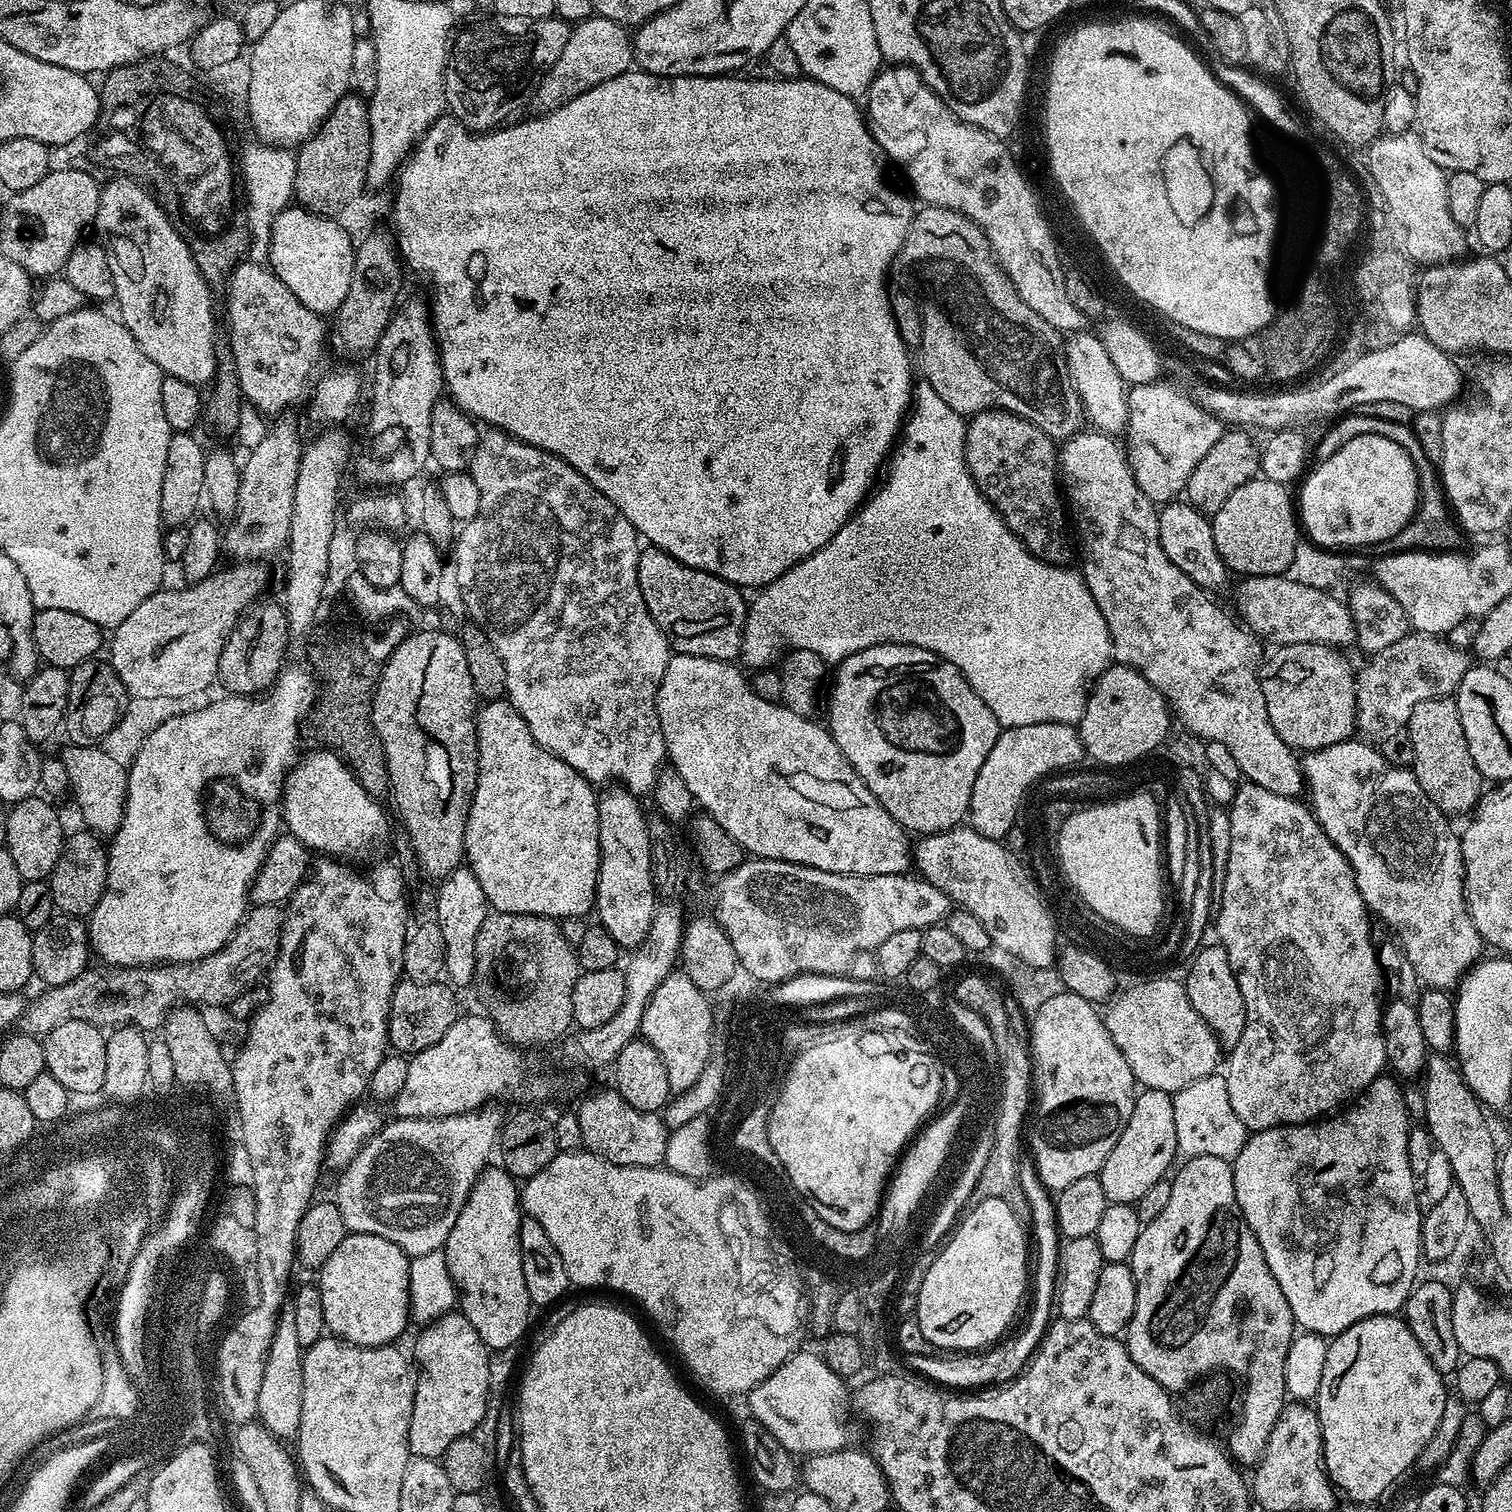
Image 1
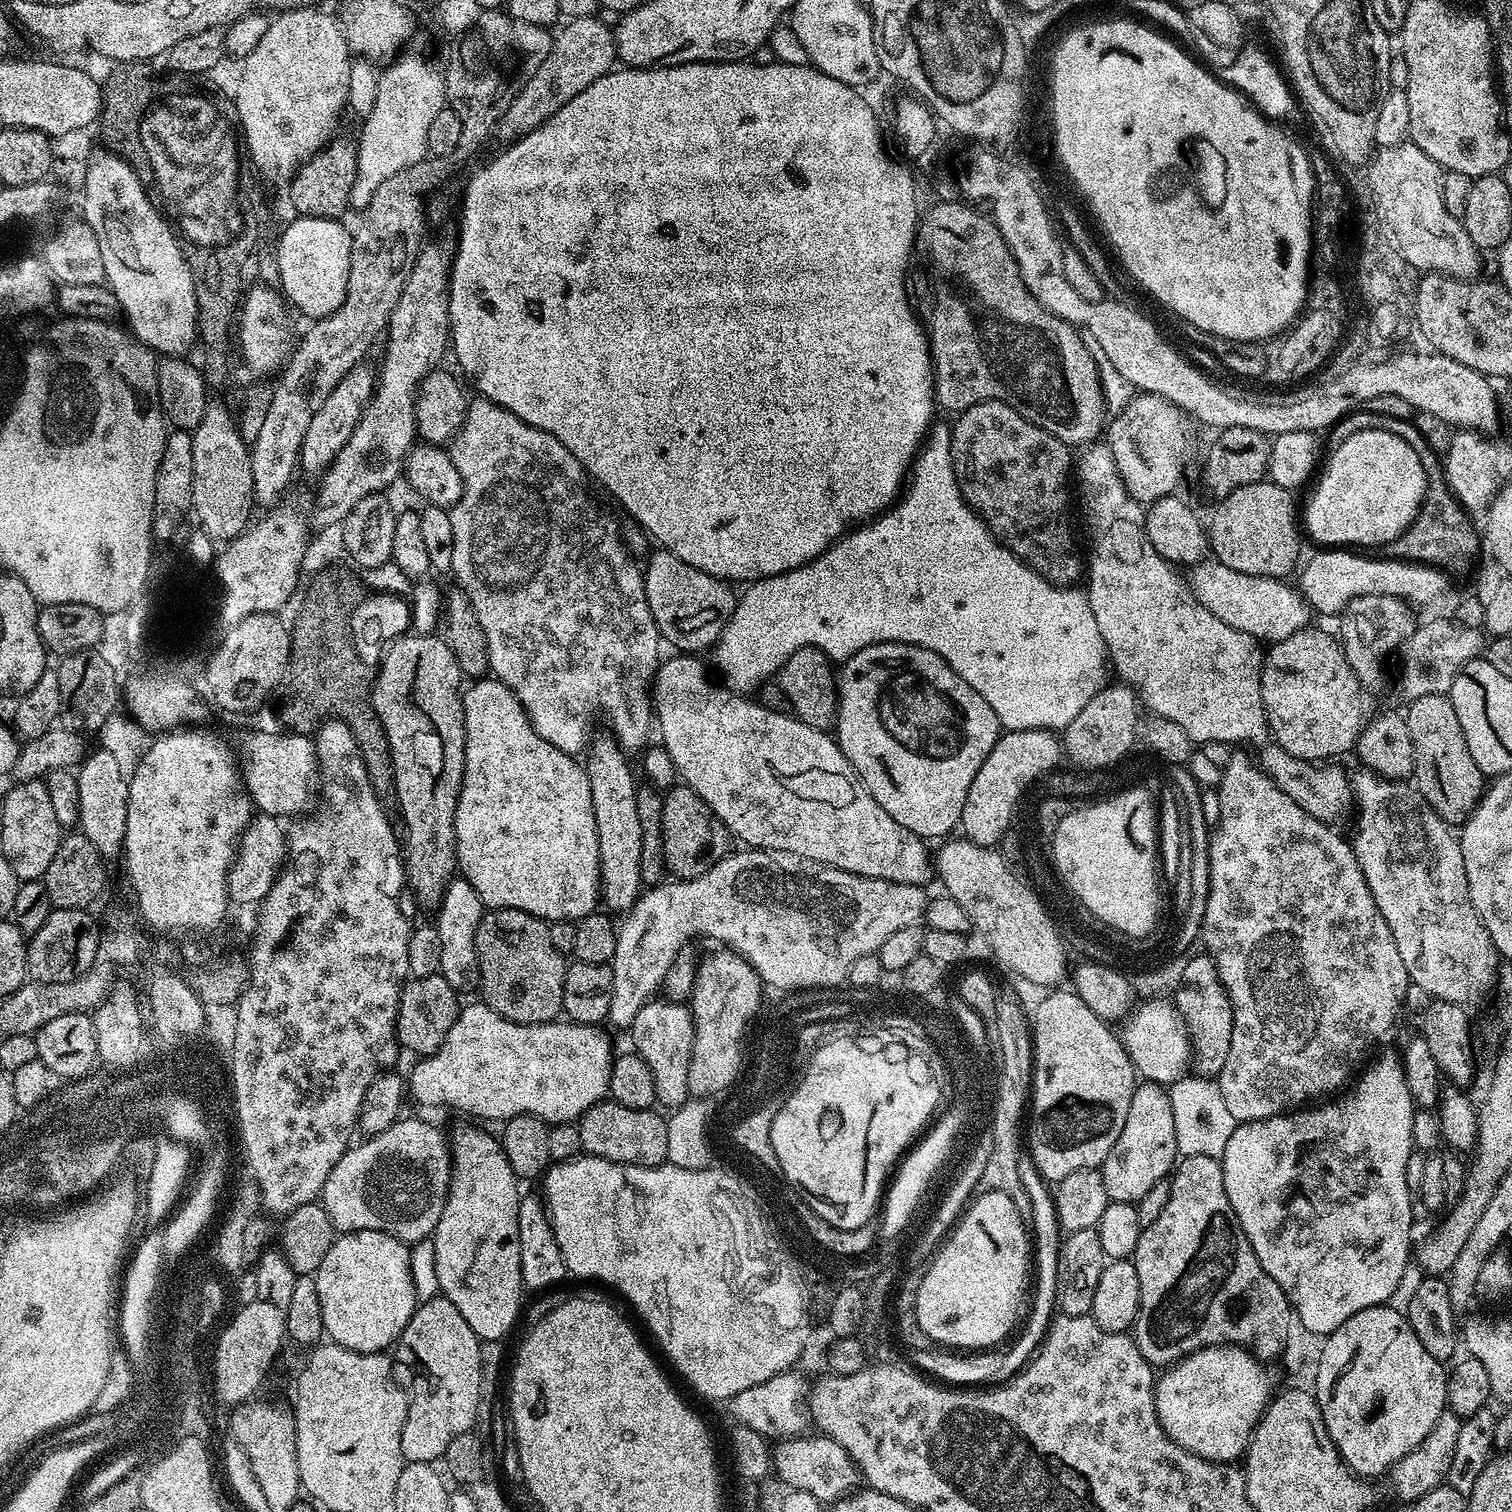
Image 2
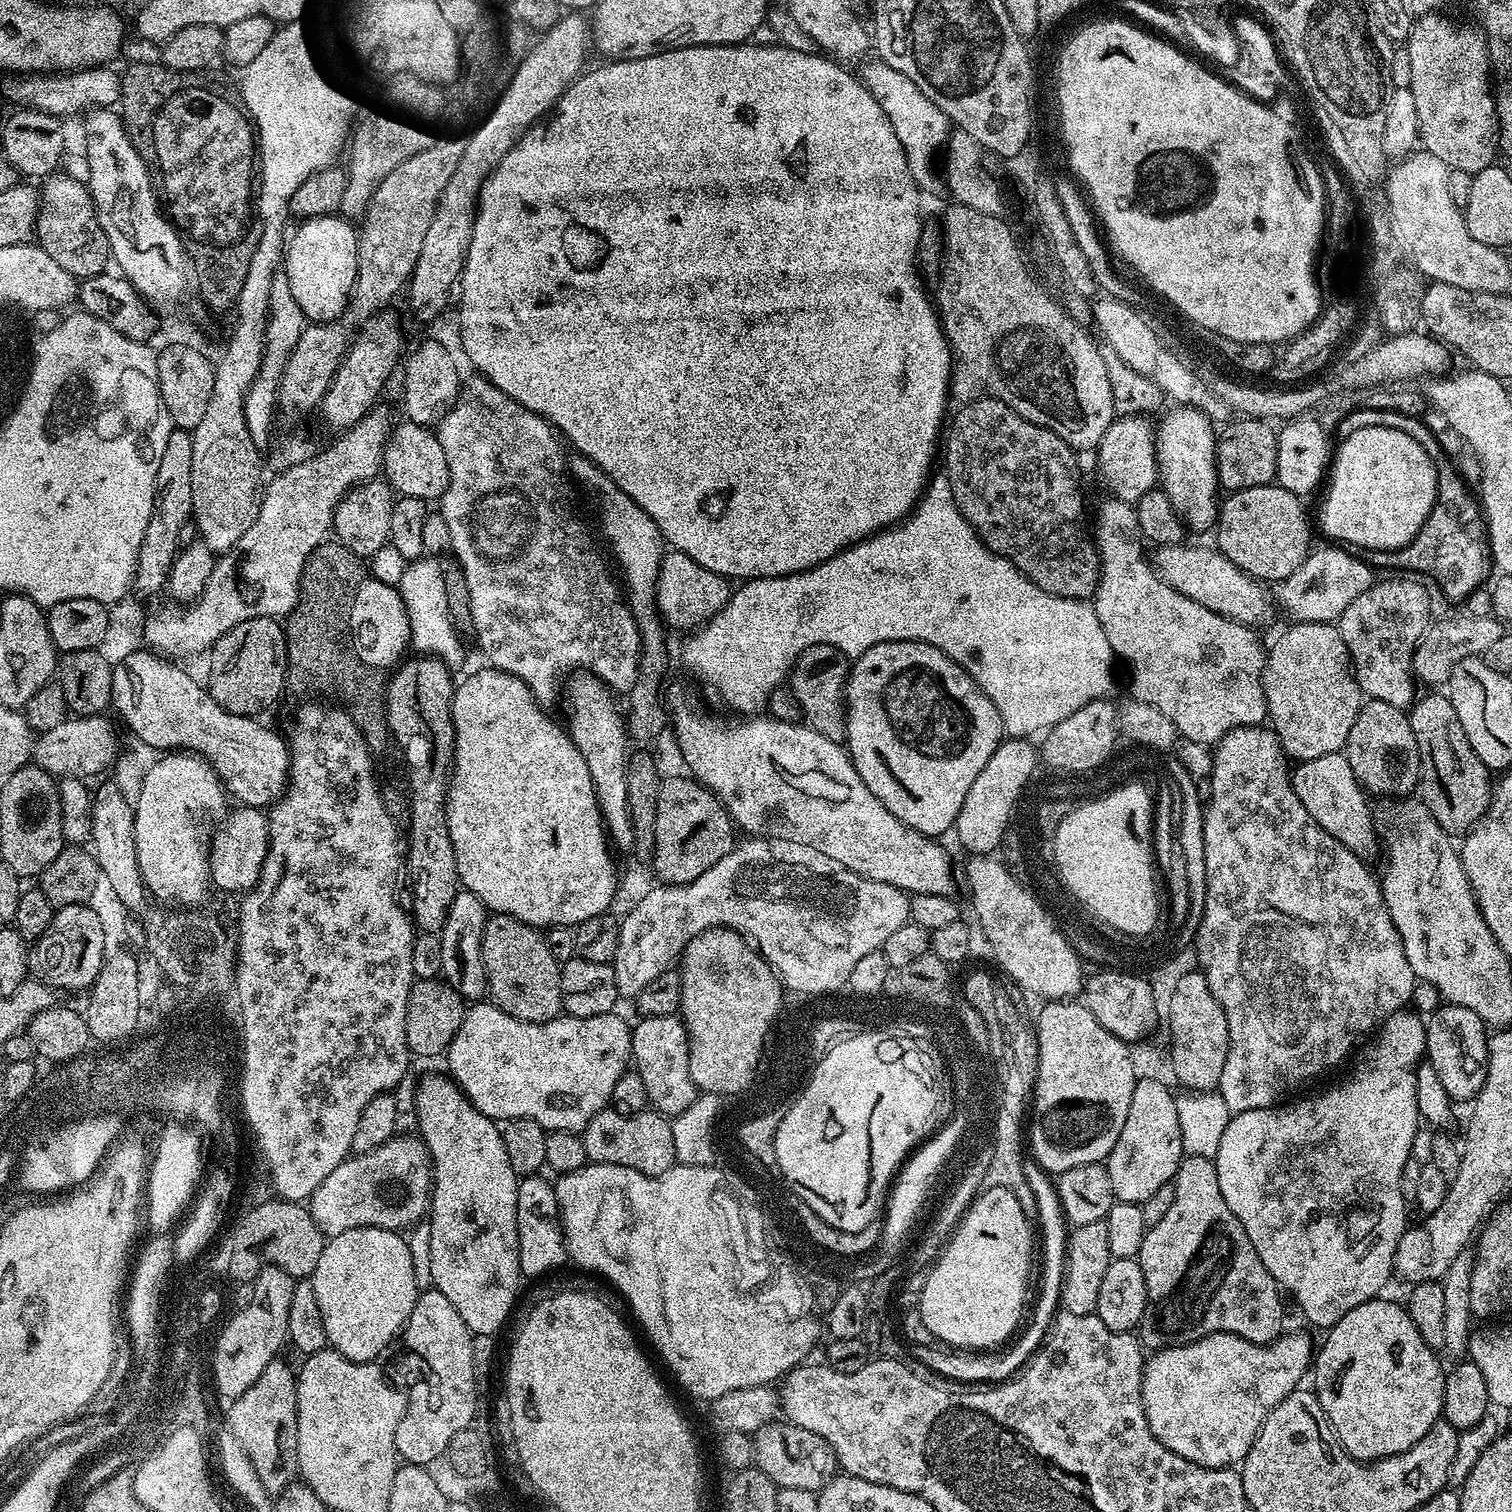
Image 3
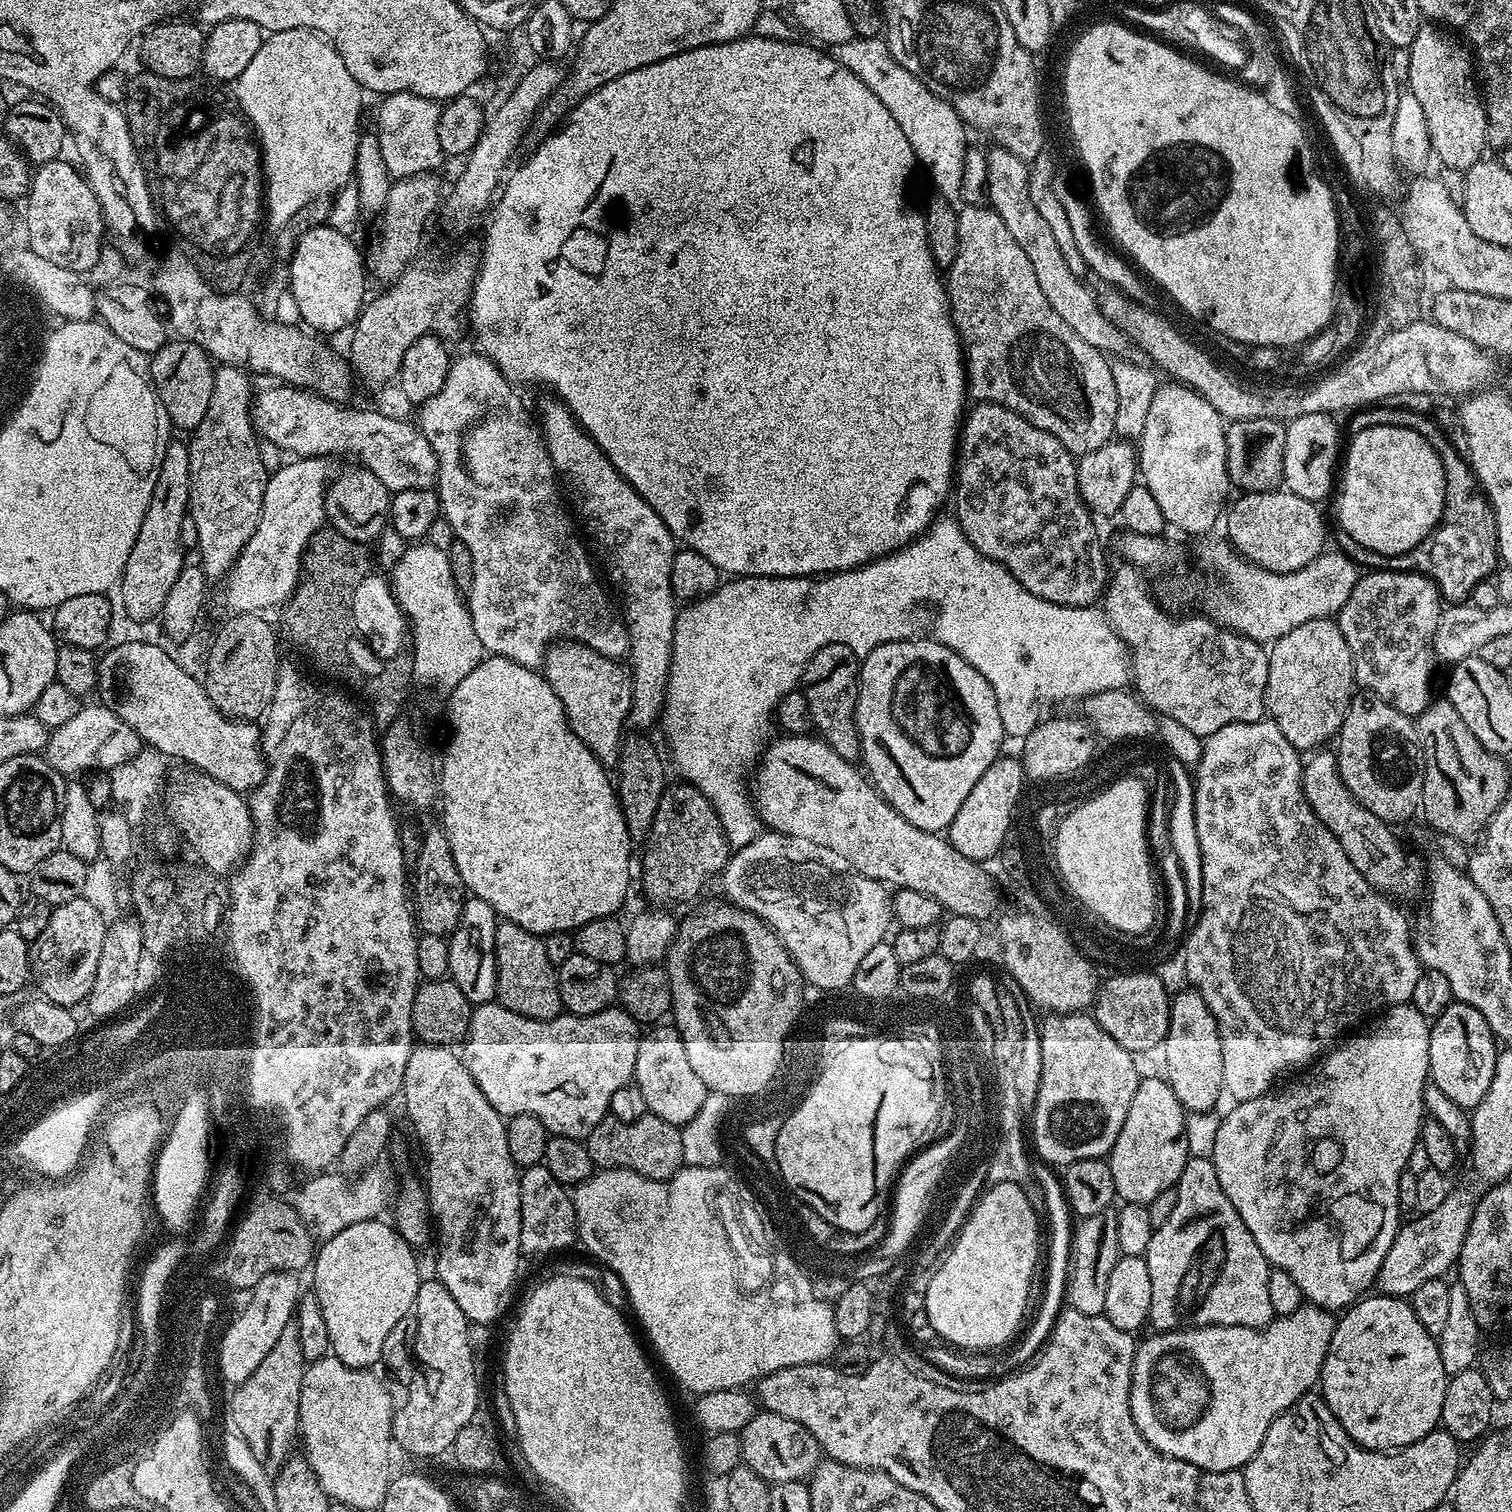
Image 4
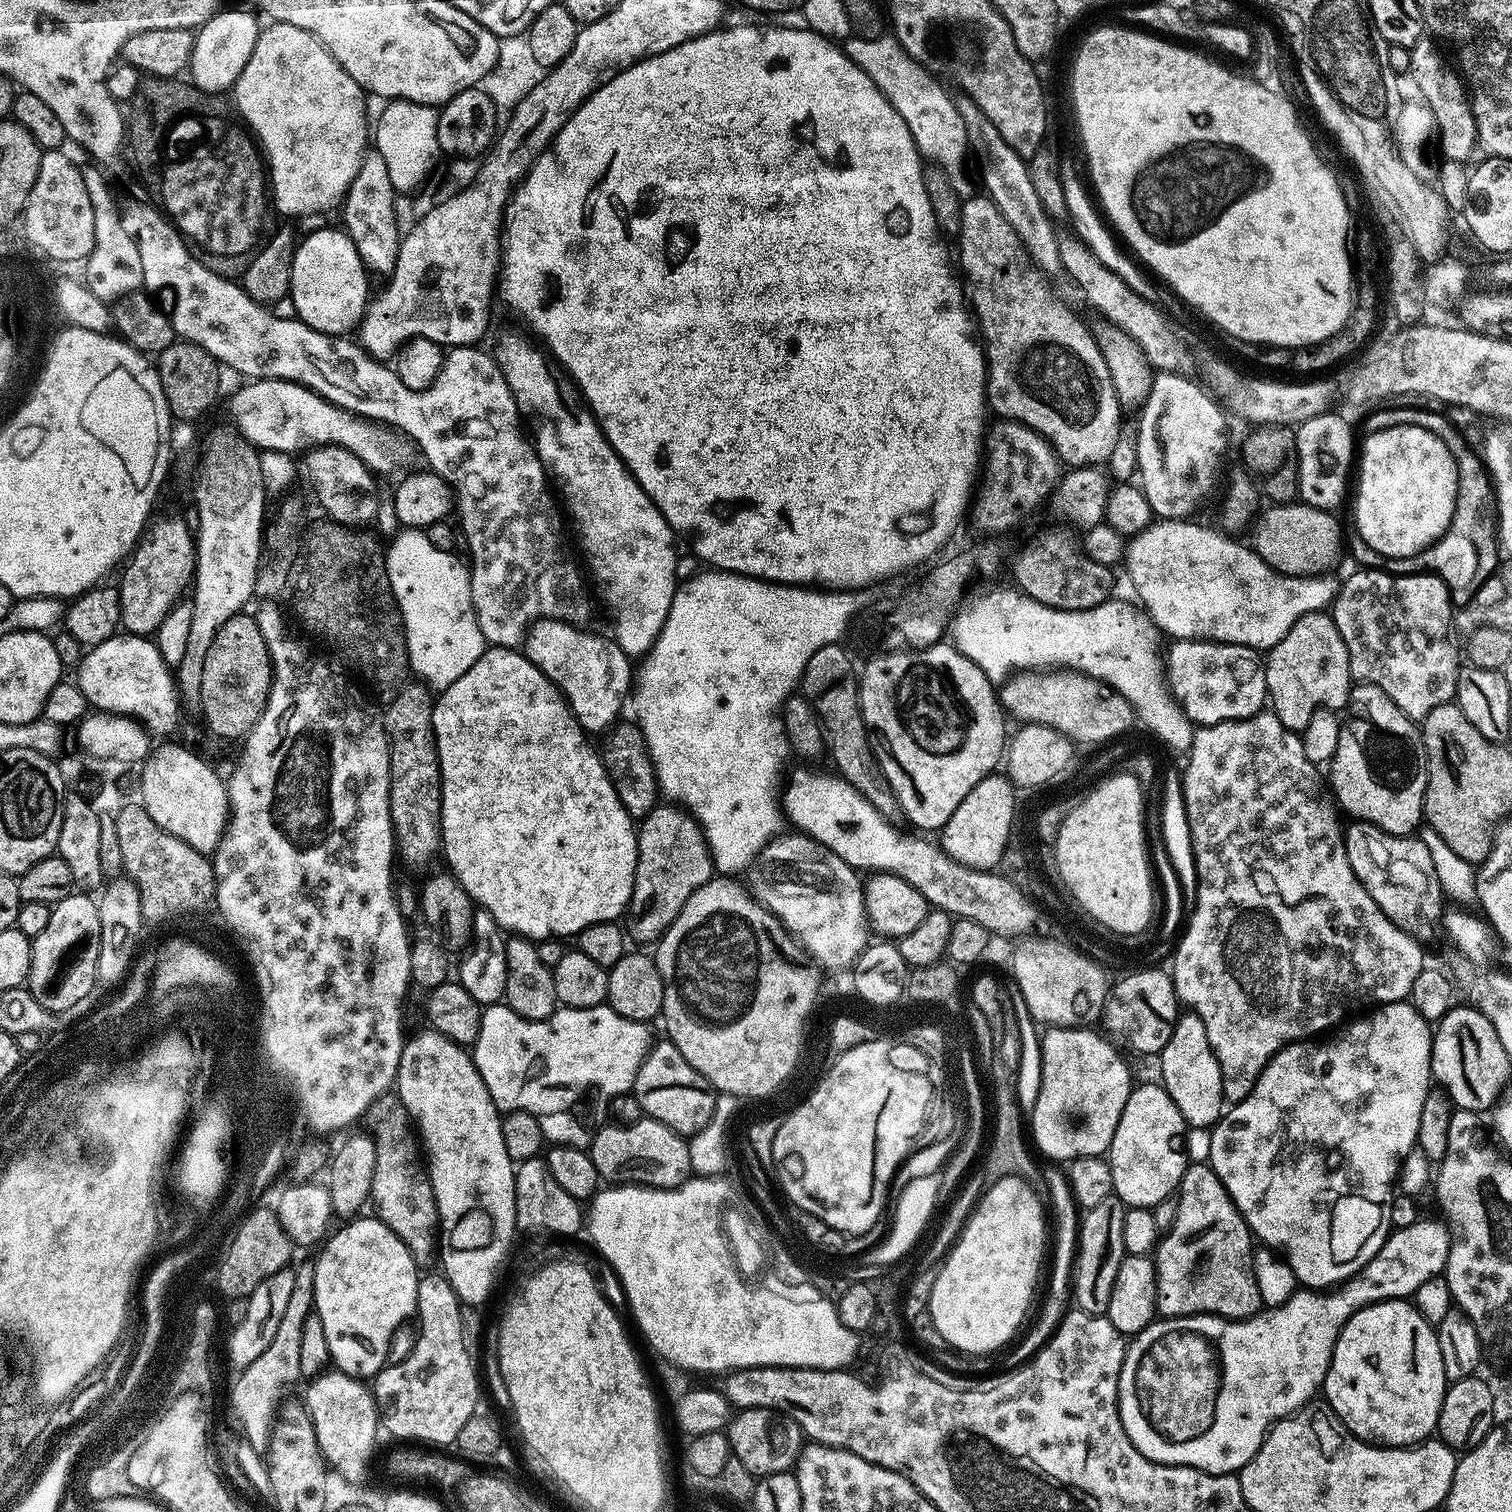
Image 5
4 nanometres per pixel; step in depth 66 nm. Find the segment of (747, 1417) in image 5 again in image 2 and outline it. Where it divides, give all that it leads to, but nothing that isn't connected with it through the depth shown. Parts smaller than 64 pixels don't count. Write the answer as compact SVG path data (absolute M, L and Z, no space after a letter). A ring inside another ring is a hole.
M823 1434L808 1436L790 1436L779 1441L780 1445L772 1448L772 1466L775 1479L781 1480L789 1489L806 1494L814 1494L821 1504L835 1504L844 1496L851 1496L857 1491L862 1477L856 1464L830 1437ZM857 1483L857 1484L856 1484Z

